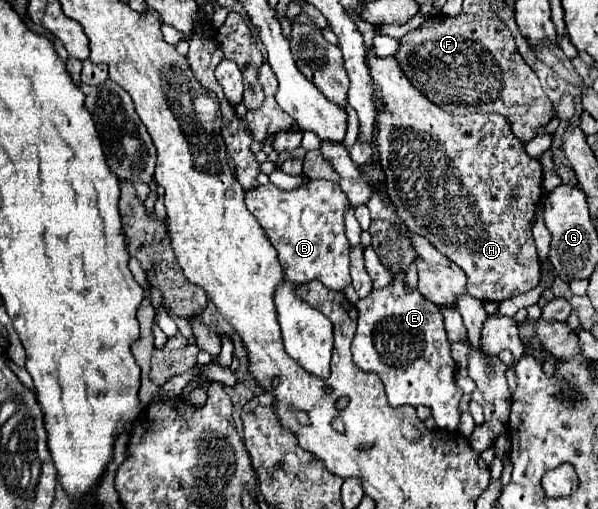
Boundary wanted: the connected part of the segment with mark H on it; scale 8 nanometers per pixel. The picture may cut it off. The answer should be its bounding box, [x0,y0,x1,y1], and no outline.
[368,50,542,302]

